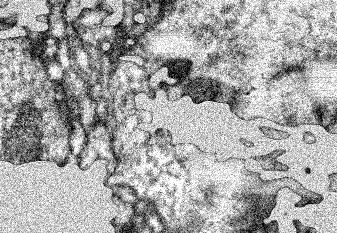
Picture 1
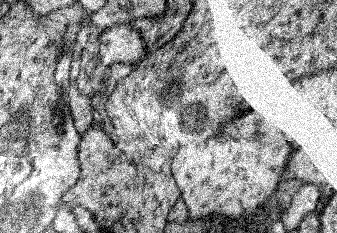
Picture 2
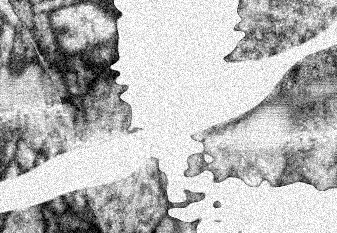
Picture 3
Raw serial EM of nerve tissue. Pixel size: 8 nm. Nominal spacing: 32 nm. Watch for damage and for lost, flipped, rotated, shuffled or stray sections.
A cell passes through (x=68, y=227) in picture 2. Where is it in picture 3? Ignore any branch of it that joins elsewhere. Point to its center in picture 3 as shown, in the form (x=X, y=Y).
(x=25, y=157)

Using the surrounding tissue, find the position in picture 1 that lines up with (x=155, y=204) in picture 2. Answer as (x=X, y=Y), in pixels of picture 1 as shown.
(x=188, y=178)

